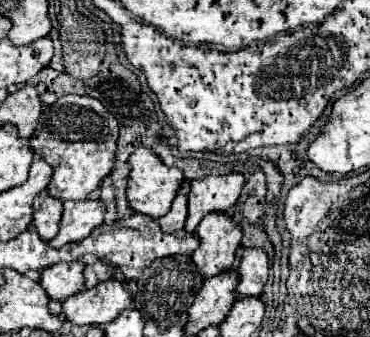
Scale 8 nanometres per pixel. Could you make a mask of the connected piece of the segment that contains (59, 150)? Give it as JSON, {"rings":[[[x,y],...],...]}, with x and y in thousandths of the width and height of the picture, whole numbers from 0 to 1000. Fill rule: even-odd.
{"rings":[[[176,282],[143,312],[122,312],[116,347],[78,424],[84,442],[143,496],[138,543],[127,549],[143,585],[170,596],[230,596],[311,496],[311,442],[322,412],[316,353],[278,318],[273,300],[219,282]]]}

